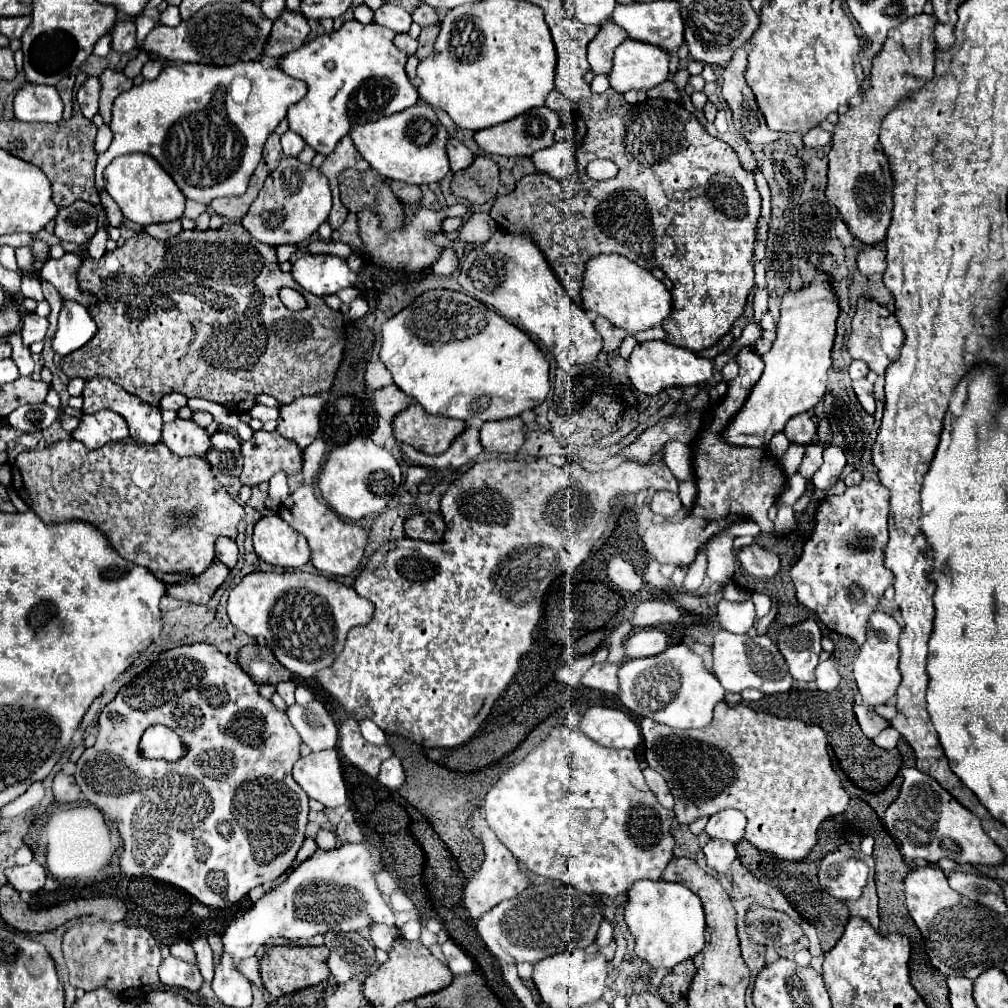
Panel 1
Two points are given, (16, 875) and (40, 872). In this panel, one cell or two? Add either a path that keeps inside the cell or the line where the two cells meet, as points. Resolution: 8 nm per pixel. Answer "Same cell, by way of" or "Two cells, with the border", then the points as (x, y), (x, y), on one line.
Same cell, by way of (28, 878)

